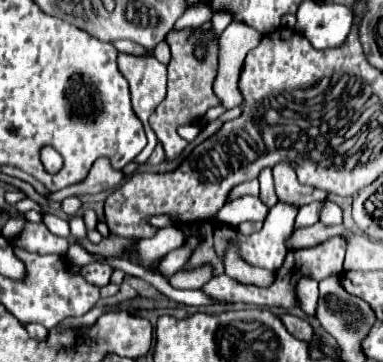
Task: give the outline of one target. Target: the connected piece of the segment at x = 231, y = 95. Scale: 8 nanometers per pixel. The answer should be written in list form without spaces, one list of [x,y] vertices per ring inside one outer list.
[[[232,21],[220,37],[220,69],[214,81],[214,91],[226,109],[238,107],[244,101],[240,91],[242,63],[246,53],[254,49],[260,39],[262,35],[258,35],[254,27],[246,27],[246,23],[238,21]]]

